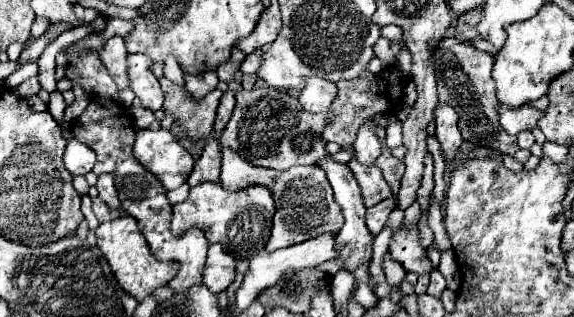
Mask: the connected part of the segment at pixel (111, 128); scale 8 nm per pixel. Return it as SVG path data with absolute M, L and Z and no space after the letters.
M101 100L97 104L89 104L85 112L71 124L71 130L79 142L89 146L97 154L97 164L93 168L95 174L113 174L115 186L119 192L121 206L127 214L131 214L145 240L149 242L149 248L153 256L161 262L179 262L181 270L175 280L169 282L169 288L173 292L185 292L187 288L201 286L203 284L203 268L207 258L209 242L203 236L199 228L187 230L181 238L175 238L169 230L171 226L171 204L165 196L165 190L161 182L147 172L133 156L133 140L135 140L135 128L131 126L129 116L123 112L123 106L113 100Z

